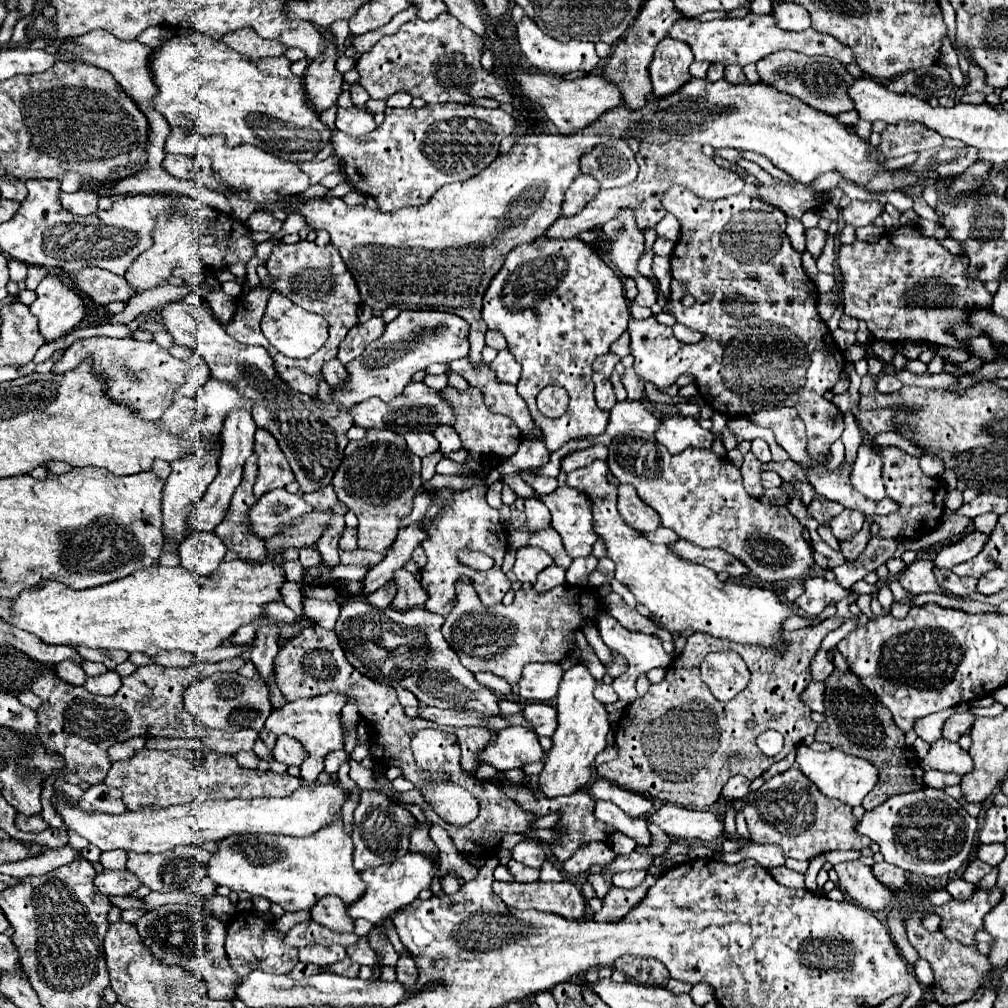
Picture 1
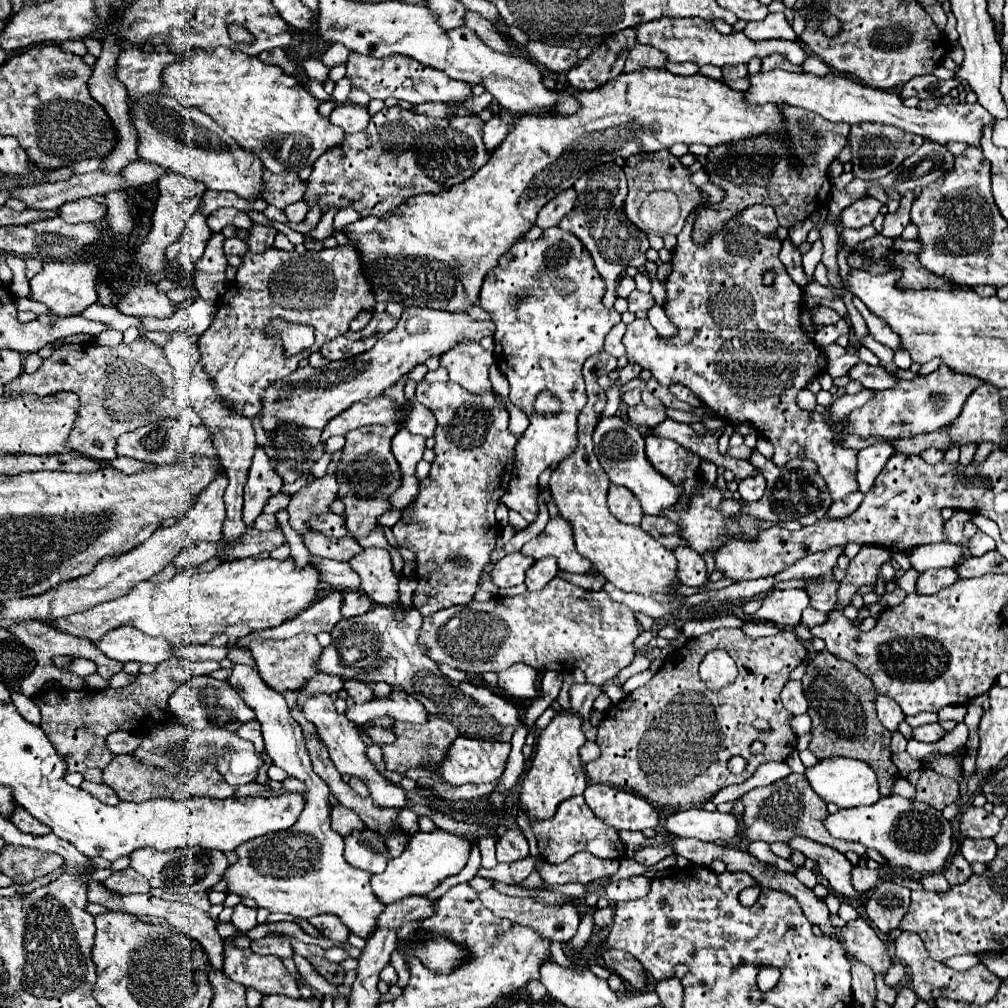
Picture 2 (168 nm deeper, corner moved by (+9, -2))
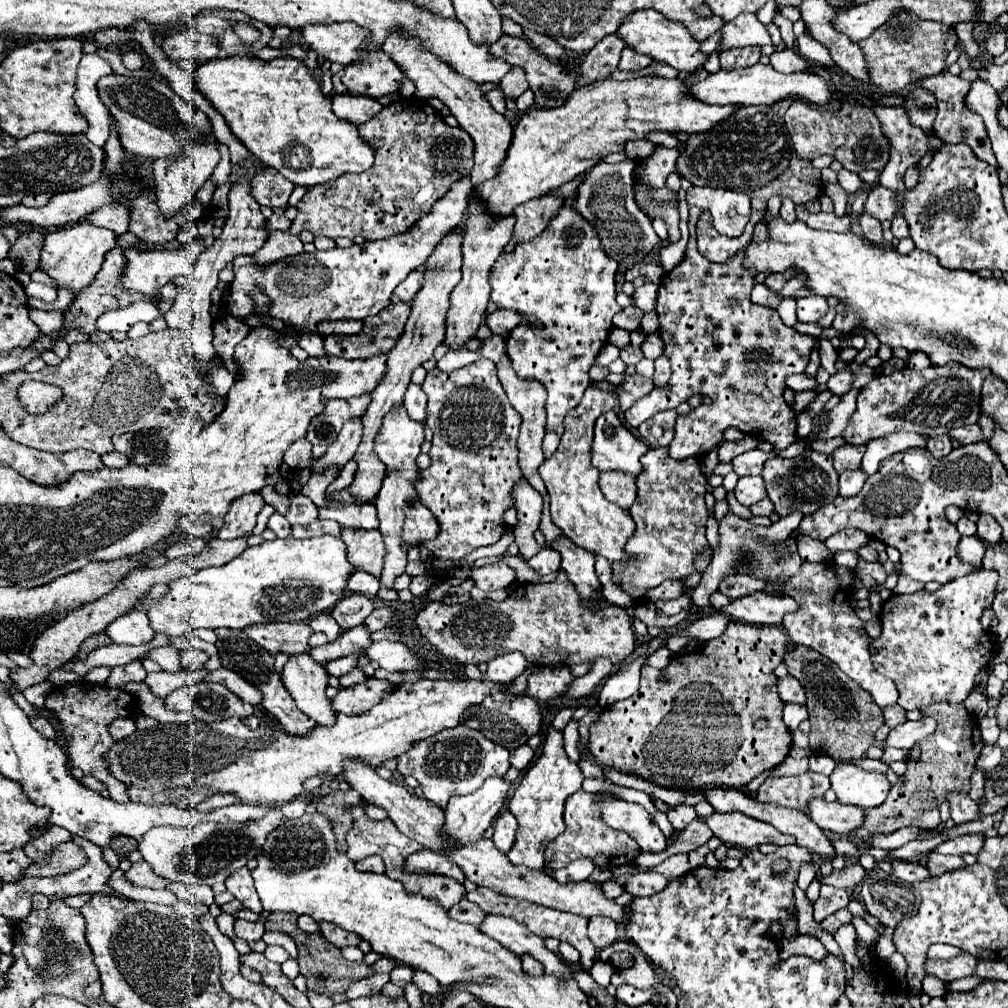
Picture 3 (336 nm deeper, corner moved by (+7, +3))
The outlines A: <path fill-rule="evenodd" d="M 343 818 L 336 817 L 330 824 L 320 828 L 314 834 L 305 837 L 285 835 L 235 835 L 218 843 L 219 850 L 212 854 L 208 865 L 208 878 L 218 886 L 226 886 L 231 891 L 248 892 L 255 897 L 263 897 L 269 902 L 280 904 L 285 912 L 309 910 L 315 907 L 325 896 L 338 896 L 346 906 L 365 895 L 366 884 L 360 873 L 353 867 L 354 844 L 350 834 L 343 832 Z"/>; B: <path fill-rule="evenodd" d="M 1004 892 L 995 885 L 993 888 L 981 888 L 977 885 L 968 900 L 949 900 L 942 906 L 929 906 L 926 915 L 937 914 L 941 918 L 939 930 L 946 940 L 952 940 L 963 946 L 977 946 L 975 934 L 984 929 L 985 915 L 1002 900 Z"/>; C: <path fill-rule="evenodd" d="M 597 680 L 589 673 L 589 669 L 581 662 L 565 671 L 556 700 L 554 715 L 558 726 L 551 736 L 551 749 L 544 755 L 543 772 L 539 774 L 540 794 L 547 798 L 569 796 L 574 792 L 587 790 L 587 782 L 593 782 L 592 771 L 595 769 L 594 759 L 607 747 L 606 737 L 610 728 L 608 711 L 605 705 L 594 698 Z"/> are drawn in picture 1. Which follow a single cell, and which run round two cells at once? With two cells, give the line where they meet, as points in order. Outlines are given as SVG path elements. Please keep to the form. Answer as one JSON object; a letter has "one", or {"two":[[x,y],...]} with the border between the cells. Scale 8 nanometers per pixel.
{"A":"one","B":"one","C":"one"}

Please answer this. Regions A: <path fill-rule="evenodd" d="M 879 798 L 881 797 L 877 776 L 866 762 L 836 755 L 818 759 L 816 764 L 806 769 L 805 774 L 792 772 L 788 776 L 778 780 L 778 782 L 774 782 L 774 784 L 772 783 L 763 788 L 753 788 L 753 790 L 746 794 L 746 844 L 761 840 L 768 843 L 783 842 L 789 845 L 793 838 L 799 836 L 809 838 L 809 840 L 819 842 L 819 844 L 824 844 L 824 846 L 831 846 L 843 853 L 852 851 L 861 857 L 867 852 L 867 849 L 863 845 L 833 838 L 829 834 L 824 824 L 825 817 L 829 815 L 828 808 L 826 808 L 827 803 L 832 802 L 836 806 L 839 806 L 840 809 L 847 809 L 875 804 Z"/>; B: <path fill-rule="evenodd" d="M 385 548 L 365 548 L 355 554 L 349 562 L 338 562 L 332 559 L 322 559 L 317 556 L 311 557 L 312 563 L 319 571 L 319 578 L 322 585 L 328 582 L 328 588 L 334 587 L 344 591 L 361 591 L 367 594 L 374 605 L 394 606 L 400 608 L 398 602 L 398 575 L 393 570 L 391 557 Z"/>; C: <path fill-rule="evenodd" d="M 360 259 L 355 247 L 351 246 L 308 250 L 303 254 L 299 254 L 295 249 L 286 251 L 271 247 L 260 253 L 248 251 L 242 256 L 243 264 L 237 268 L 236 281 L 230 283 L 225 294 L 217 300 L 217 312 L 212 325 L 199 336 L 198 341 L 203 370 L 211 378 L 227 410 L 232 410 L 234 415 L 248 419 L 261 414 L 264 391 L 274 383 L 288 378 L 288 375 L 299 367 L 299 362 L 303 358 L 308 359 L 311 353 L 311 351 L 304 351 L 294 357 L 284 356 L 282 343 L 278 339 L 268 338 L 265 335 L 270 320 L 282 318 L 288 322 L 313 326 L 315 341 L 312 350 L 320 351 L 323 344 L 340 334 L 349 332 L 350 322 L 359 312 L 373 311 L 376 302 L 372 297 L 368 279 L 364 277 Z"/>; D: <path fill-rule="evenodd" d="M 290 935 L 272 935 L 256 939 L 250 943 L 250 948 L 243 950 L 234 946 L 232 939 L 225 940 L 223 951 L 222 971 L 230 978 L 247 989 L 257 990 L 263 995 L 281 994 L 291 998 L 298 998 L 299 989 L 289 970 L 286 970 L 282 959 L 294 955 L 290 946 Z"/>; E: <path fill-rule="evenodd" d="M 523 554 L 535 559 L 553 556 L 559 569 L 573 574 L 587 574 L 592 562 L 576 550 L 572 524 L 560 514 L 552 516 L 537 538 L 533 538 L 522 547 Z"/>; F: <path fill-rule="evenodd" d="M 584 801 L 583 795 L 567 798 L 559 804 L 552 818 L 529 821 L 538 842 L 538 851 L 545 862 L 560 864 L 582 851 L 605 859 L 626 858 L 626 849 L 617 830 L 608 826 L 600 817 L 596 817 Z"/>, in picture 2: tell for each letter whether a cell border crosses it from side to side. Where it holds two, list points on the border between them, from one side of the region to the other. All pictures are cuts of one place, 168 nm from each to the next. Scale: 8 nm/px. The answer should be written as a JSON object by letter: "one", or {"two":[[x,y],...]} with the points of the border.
{"A":{"two":[[805,774],[811,789],[826,803]]},"B":{"two":[[349,562],[349,566],[359,578],[359,590]]},"C":"one","D":{"two":[[250,947],[256,953],[277,955],[281,959]]},"E":"one","F":"one"}

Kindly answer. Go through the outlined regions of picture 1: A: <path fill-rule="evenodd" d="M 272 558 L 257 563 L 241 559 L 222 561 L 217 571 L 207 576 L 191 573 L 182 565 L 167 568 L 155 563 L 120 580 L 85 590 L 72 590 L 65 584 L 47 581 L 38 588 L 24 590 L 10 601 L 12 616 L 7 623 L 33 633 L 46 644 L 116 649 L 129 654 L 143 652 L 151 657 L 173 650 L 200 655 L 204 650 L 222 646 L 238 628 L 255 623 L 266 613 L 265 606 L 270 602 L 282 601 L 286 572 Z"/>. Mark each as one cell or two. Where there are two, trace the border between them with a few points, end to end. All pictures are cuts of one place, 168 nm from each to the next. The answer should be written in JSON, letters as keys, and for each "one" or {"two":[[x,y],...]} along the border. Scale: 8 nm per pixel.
{"A":"one"}

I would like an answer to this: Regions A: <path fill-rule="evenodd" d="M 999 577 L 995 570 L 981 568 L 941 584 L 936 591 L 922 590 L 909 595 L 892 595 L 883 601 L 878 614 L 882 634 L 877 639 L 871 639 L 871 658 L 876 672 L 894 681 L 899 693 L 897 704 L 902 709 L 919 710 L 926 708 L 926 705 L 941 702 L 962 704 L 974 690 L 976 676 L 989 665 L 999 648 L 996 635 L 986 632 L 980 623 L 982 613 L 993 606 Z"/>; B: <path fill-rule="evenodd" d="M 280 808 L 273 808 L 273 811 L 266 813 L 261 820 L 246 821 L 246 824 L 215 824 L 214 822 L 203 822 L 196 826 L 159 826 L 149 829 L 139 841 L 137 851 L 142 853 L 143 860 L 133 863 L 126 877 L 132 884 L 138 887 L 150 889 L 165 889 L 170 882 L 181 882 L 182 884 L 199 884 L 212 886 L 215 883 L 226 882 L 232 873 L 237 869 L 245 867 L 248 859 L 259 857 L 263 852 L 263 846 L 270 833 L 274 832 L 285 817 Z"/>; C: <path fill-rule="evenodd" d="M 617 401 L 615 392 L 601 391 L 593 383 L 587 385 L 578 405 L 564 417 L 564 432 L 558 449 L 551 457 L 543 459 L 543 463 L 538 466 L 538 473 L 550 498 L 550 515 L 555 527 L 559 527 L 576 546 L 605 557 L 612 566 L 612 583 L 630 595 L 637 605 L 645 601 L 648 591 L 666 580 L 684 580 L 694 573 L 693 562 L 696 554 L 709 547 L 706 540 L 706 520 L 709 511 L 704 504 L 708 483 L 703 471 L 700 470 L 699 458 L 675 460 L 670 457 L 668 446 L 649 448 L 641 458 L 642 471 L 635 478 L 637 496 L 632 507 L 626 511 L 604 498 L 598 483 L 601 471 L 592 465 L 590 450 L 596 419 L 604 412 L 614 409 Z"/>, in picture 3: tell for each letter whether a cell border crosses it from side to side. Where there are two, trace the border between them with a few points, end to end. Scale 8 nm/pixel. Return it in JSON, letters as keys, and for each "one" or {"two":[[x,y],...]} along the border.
{"A":"one","B":{"two":[[142,860],[148,863],[159,876],[169,882]]},"C":{"two":[[628,511],[634,523],[633,534],[624,545],[628,557],[611,564]]}}

